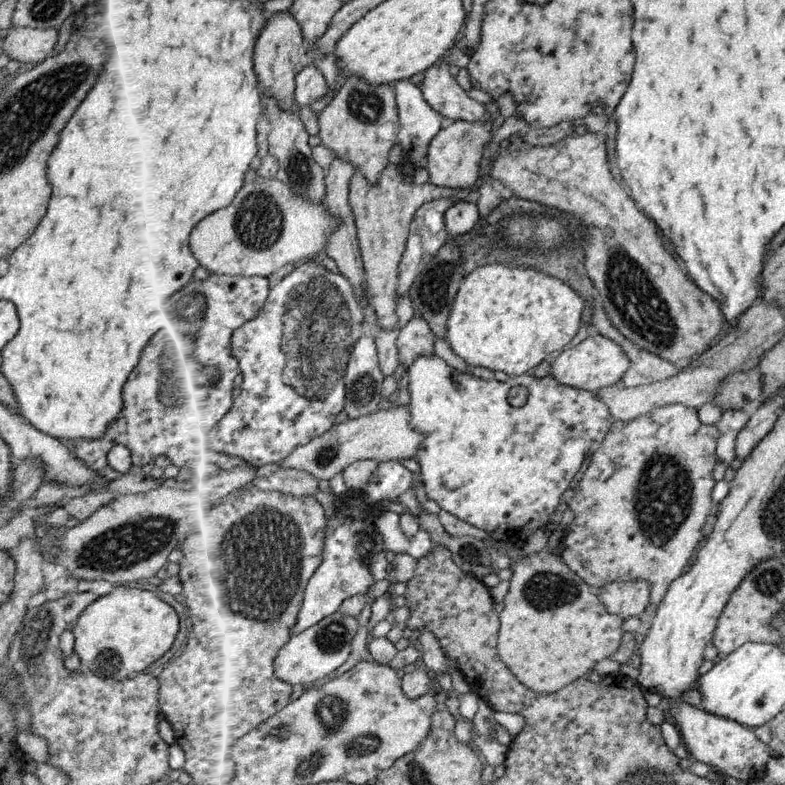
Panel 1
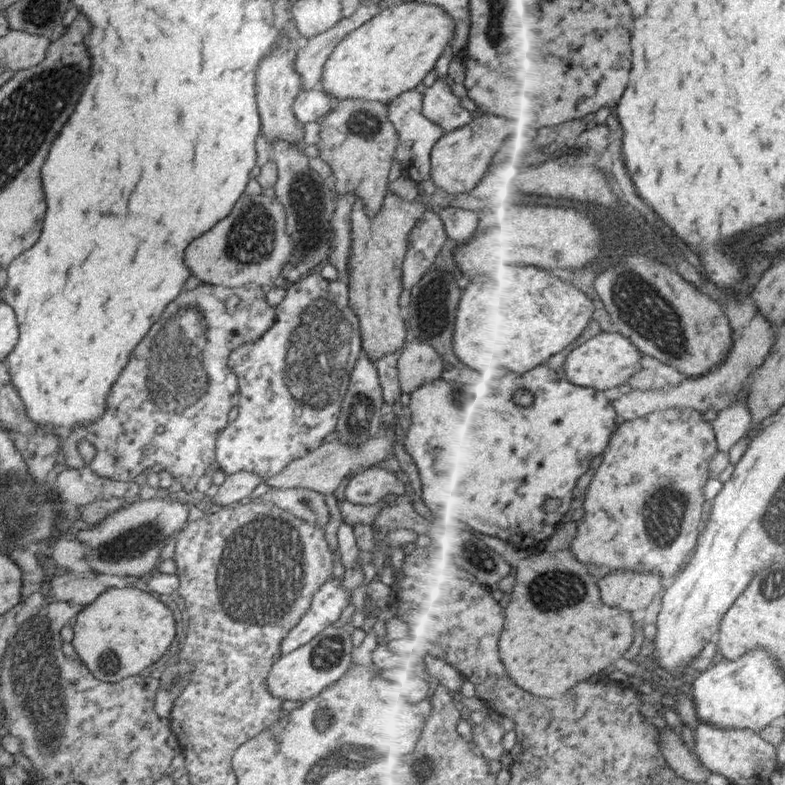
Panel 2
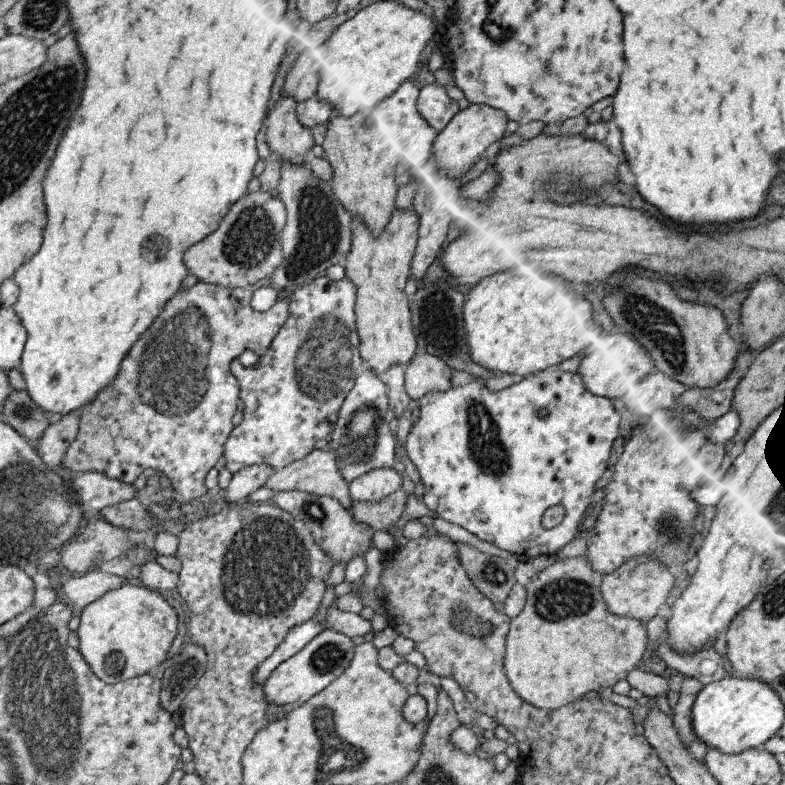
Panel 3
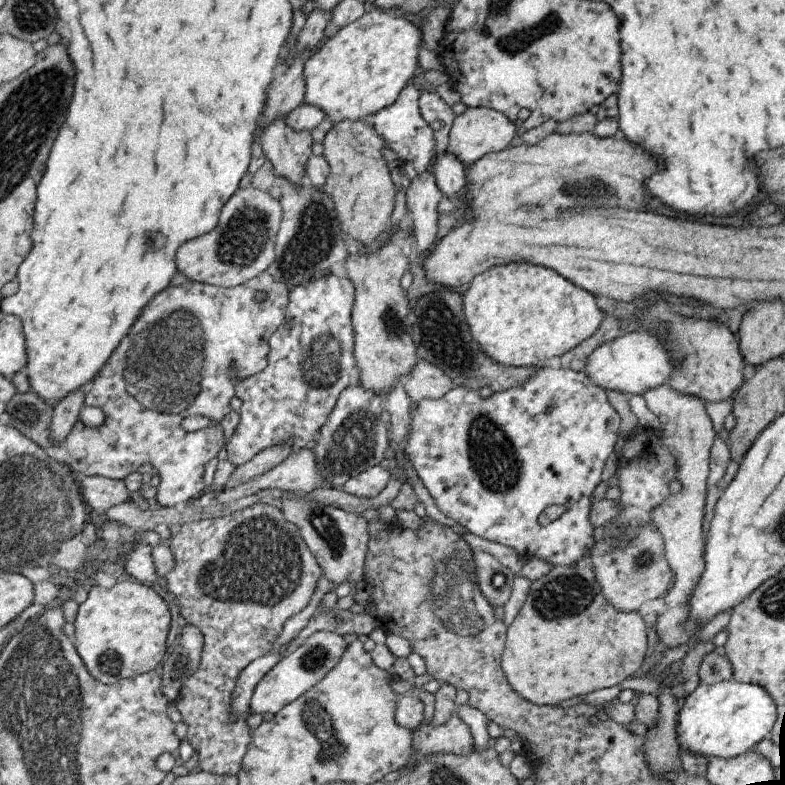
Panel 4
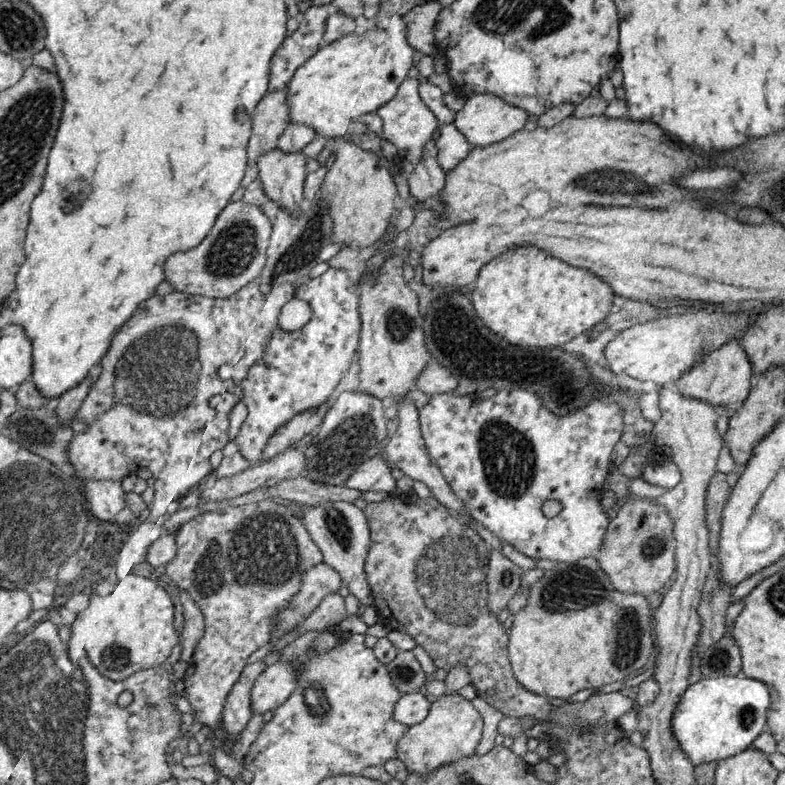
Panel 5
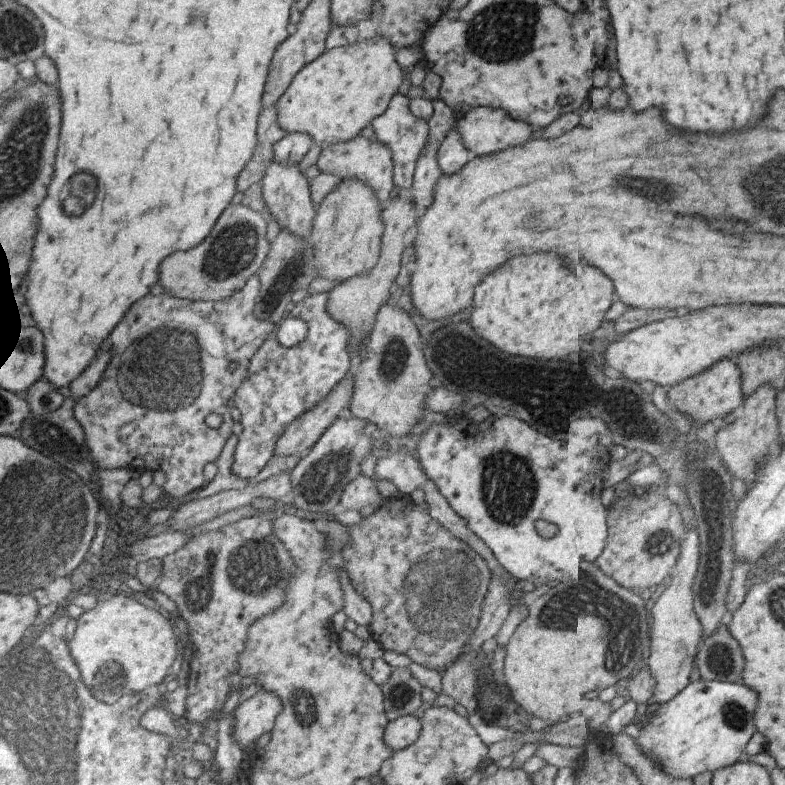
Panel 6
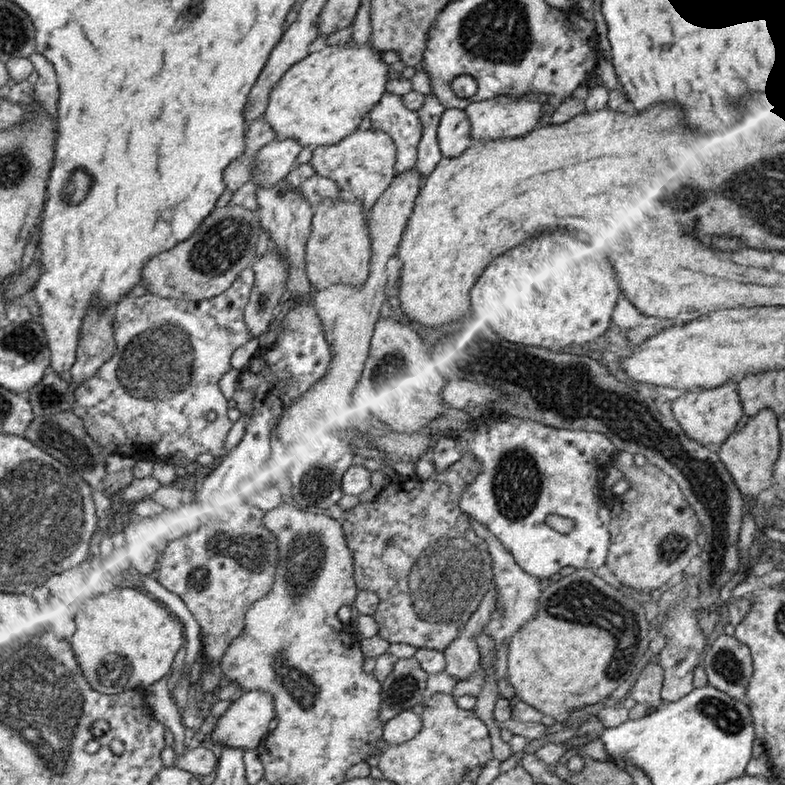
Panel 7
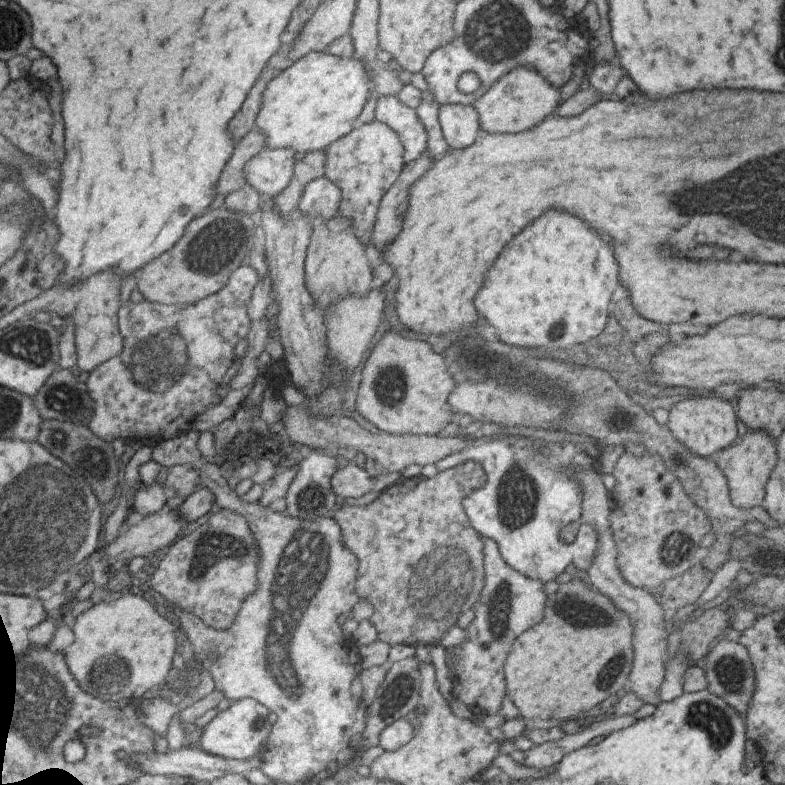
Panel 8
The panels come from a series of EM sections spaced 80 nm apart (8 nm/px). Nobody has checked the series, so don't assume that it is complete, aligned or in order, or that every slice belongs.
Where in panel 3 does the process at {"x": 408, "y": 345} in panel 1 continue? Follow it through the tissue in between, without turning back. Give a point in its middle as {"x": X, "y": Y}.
{"x": 423, "y": 374}

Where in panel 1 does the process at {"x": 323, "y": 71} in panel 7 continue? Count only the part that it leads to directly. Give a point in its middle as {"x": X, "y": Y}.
{"x": 404, "y": 36}

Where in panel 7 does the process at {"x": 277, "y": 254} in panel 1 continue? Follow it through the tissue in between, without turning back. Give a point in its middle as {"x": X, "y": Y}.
{"x": 223, "y": 246}

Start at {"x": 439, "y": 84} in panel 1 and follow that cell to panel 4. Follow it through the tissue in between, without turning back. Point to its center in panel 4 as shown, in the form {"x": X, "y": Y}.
{"x": 433, "y": 110}

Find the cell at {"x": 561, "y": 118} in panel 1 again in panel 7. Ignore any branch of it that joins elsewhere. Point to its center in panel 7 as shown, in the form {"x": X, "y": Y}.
{"x": 501, "y": 33}

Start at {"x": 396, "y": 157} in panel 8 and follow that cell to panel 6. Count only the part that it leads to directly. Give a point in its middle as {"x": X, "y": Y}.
{"x": 370, "y": 161}

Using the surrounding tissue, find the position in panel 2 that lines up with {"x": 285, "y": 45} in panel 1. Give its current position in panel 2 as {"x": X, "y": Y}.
{"x": 285, "y": 55}

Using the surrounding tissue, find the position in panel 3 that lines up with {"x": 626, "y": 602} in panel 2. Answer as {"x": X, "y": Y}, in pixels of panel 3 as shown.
{"x": 629, "y": 611}

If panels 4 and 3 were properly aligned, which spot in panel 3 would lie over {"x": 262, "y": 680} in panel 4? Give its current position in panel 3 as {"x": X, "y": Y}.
{"x": 266, "y": 684}

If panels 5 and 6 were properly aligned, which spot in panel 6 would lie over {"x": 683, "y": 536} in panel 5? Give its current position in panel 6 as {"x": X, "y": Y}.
{"x": 678, "y": 537}

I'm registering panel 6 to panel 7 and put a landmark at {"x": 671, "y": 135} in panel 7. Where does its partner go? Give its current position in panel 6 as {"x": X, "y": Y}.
{"x": 674, "y": 124}

